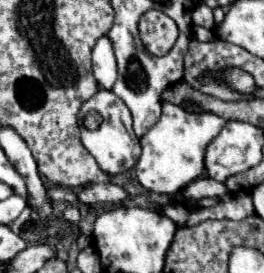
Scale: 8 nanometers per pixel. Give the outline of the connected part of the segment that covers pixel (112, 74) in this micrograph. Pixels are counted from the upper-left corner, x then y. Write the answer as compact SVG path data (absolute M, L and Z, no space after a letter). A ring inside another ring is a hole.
M104 35L98 39L96 47L92 49L92 71L96 81L104 87L104 89L112 89L118 71L116 71L116 57L114 57L114 49L110 39Z

